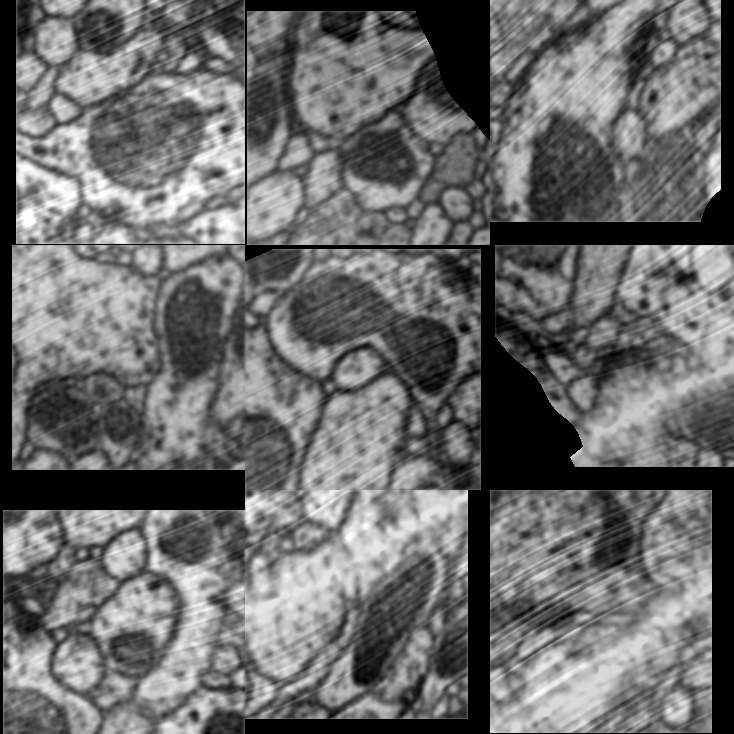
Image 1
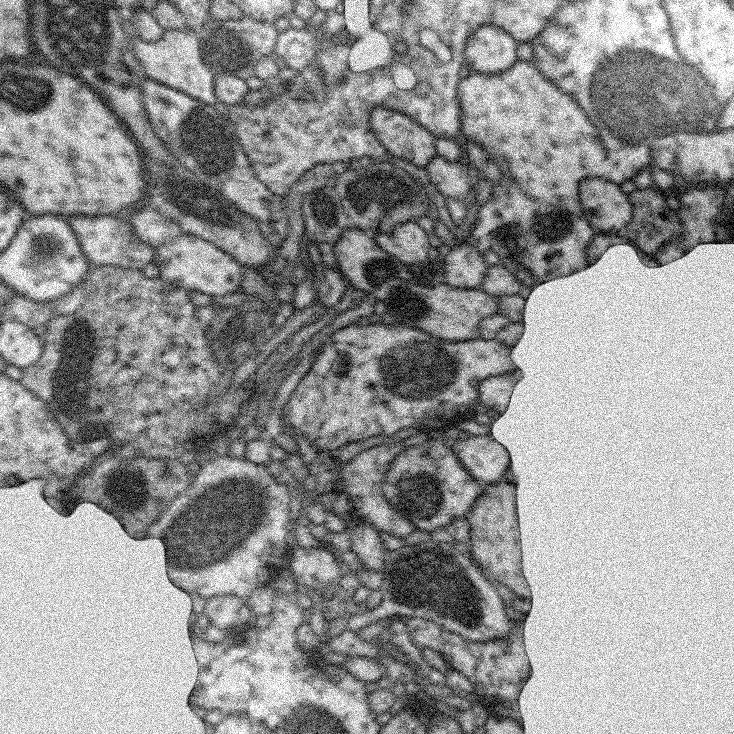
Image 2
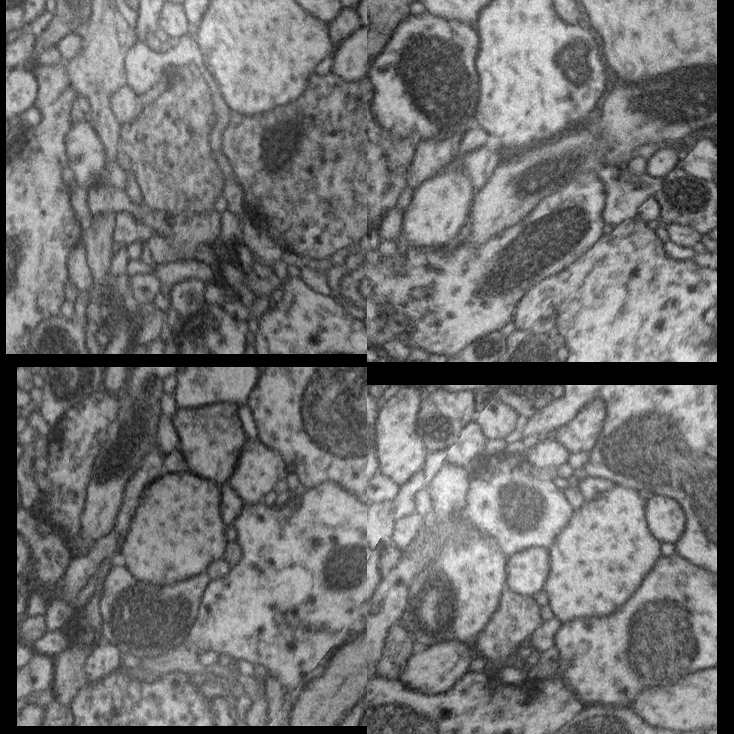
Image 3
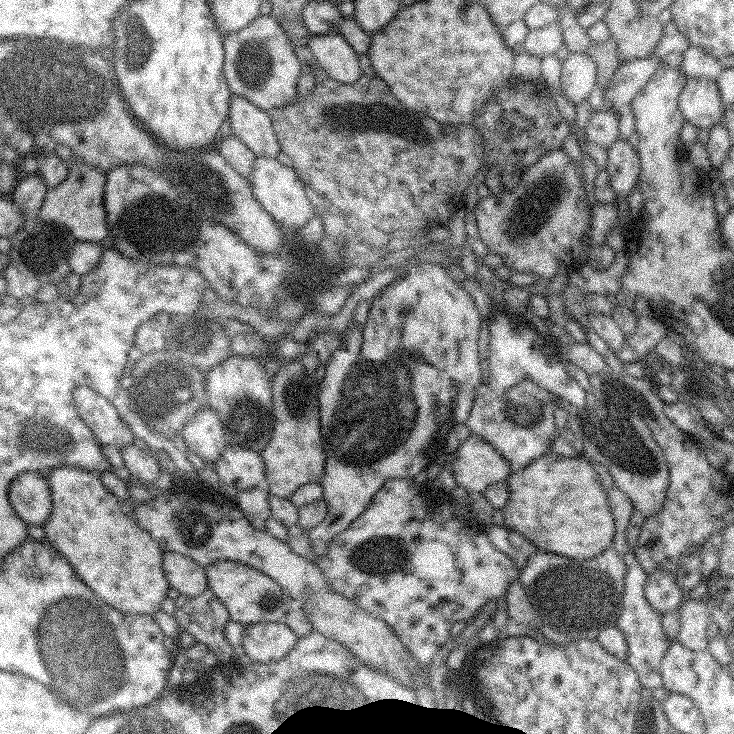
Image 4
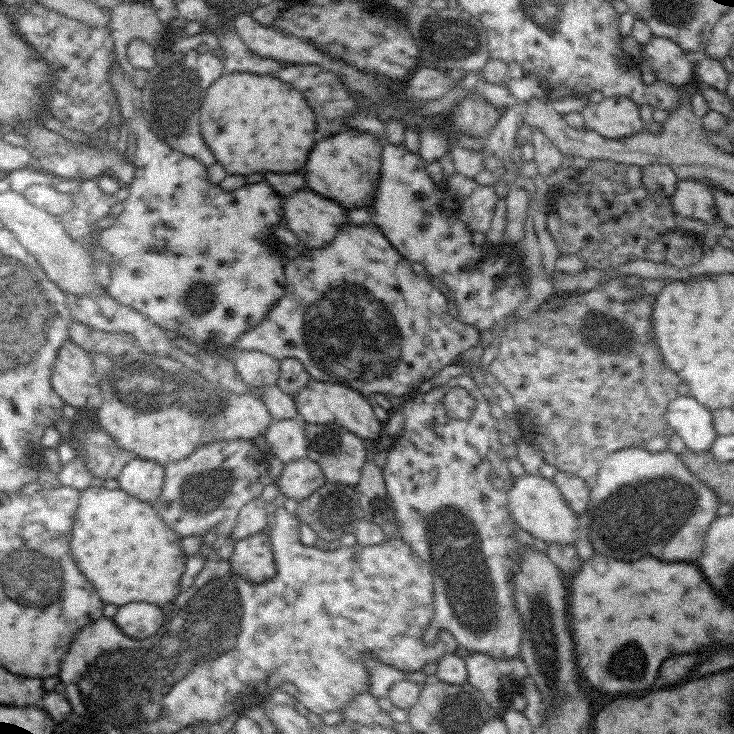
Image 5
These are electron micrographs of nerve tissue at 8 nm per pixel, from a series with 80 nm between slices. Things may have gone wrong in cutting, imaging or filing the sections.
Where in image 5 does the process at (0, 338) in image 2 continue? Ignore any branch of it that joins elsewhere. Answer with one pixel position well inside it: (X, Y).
(683, 414)

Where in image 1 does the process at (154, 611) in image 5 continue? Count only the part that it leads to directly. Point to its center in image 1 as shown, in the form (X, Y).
(357, 366)

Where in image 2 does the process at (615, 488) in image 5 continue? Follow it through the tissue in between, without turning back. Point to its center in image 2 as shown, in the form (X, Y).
(44, 261)

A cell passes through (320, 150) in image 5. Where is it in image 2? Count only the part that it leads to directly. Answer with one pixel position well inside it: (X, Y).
(426, 480)

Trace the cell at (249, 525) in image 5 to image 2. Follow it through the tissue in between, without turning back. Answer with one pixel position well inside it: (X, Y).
(450, 180)

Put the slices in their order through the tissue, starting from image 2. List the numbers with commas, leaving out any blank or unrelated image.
2, 4, 1, 3, 5

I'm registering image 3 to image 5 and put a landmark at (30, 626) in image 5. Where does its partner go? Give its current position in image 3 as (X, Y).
(712, 621)

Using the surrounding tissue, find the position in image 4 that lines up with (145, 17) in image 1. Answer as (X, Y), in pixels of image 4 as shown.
(265, 370)

